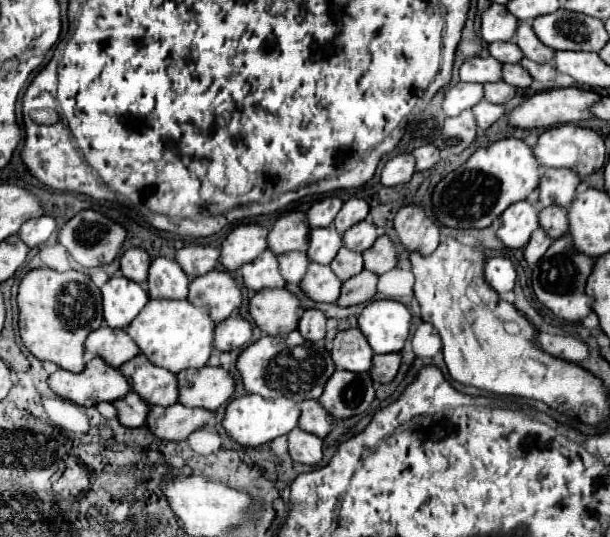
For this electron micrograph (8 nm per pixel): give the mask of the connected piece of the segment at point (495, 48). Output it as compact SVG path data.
M492 42L488 46L488 50L490 50L490 56L496 58L498 62L502 62L502 64L504 62L516 64L522 58L522 50L514 42Z

